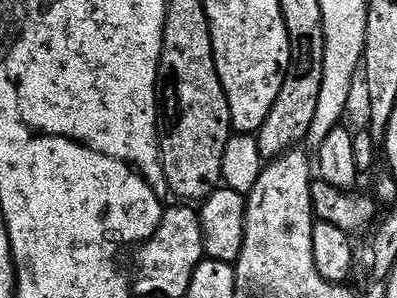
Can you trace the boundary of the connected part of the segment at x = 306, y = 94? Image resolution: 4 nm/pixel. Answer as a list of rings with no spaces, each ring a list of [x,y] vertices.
[[[286,24],[290,38],[290,66],[284,75],[283,88],[274,104],[270,118],[257,133],[259,153],[266,162],[271,162],[285,152],[301,145],[310,130],[316,111],[323,76],[325,36],[323,24]]]

